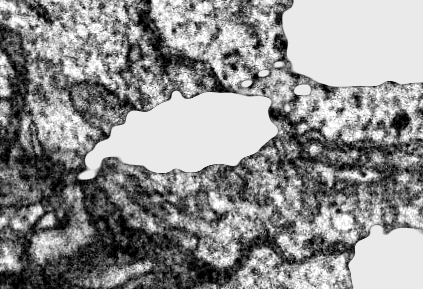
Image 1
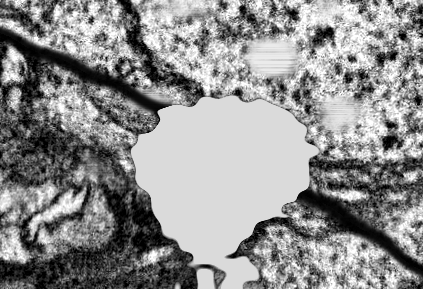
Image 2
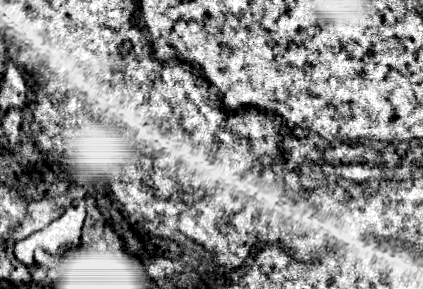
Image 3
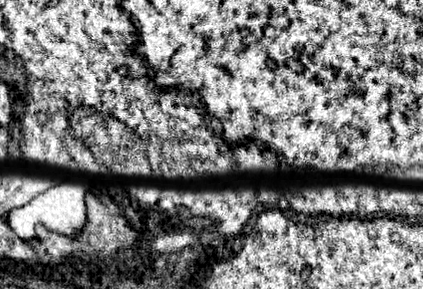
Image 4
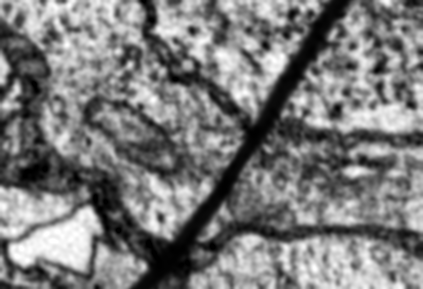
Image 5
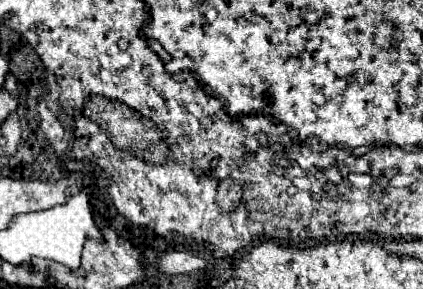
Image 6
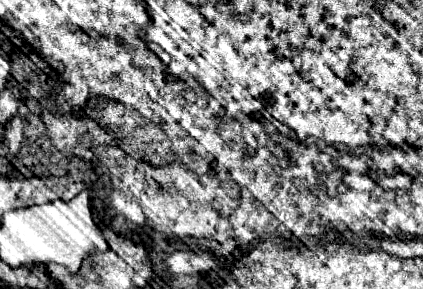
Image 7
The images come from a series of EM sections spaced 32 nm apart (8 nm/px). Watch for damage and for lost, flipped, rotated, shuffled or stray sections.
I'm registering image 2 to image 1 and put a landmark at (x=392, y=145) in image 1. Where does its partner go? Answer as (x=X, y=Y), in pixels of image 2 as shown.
(x=380, y=165)

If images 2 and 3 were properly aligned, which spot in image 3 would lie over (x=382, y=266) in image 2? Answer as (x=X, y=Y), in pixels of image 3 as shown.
(x=382, y=283)

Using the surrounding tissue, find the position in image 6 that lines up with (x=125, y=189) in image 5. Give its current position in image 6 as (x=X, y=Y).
(x=112, y=179)

